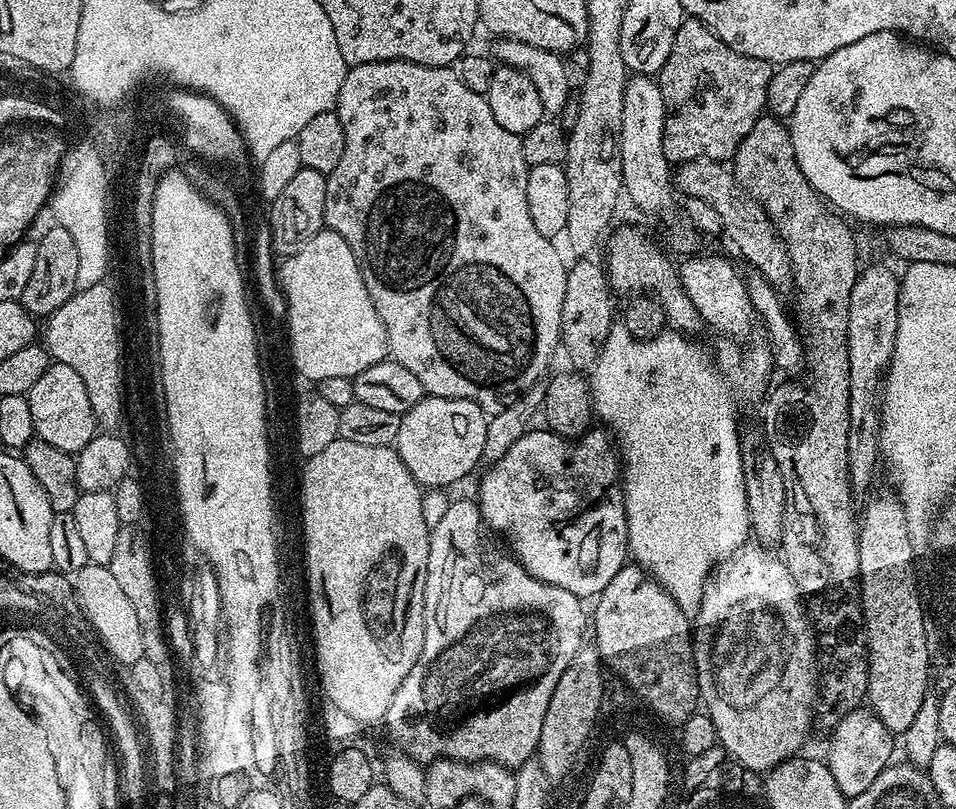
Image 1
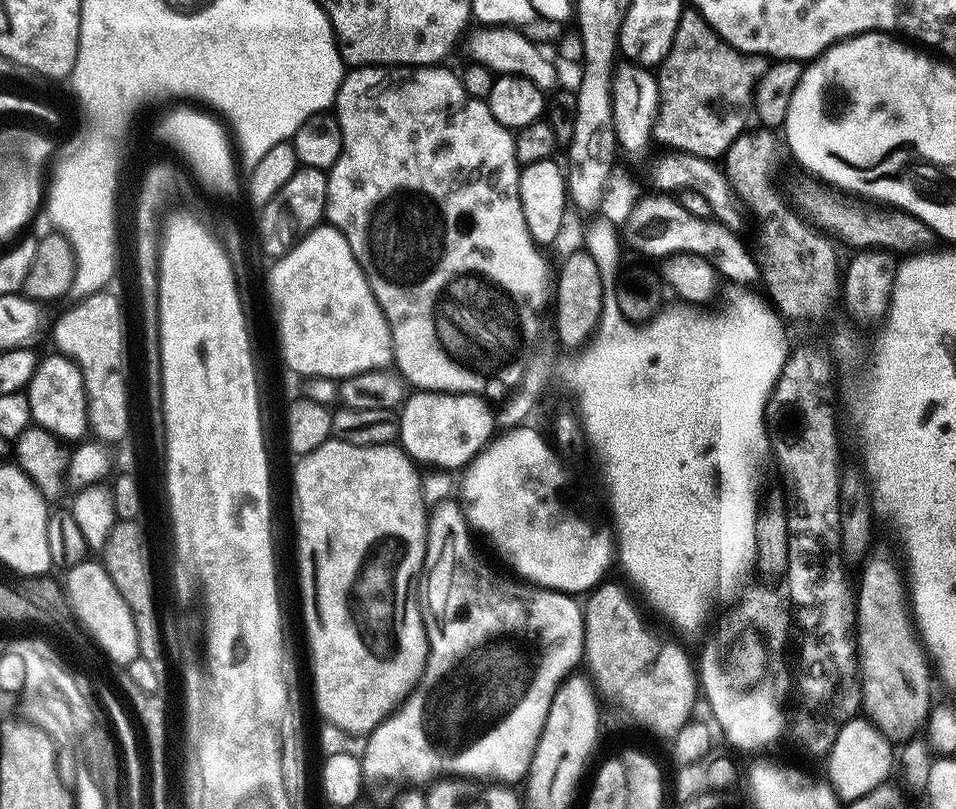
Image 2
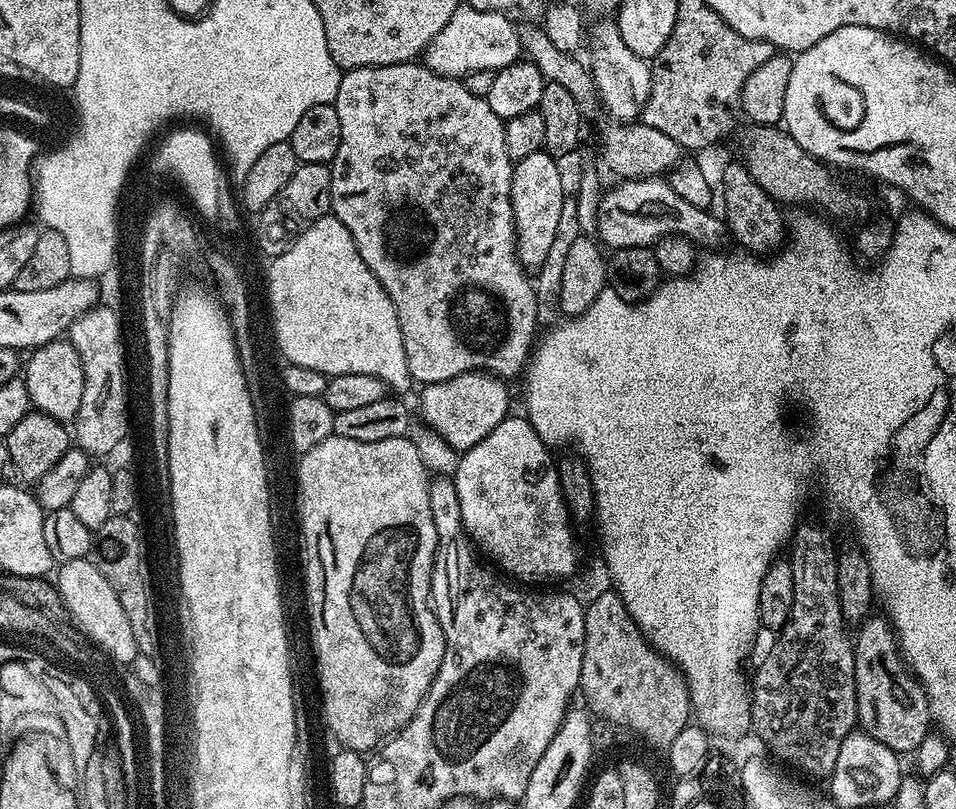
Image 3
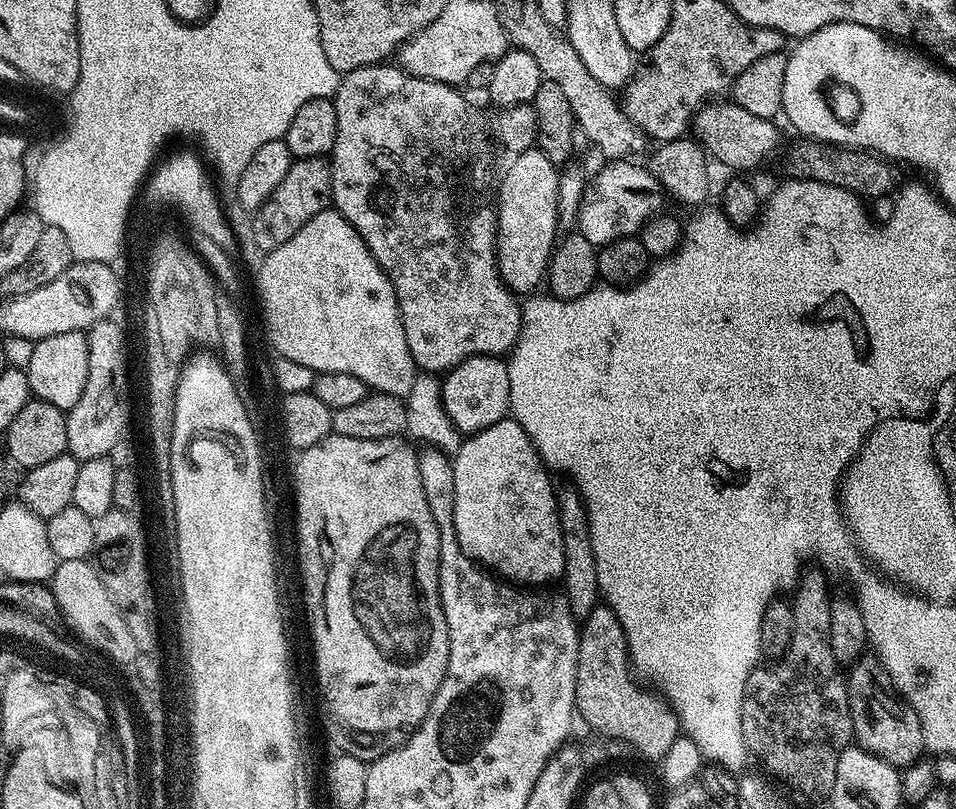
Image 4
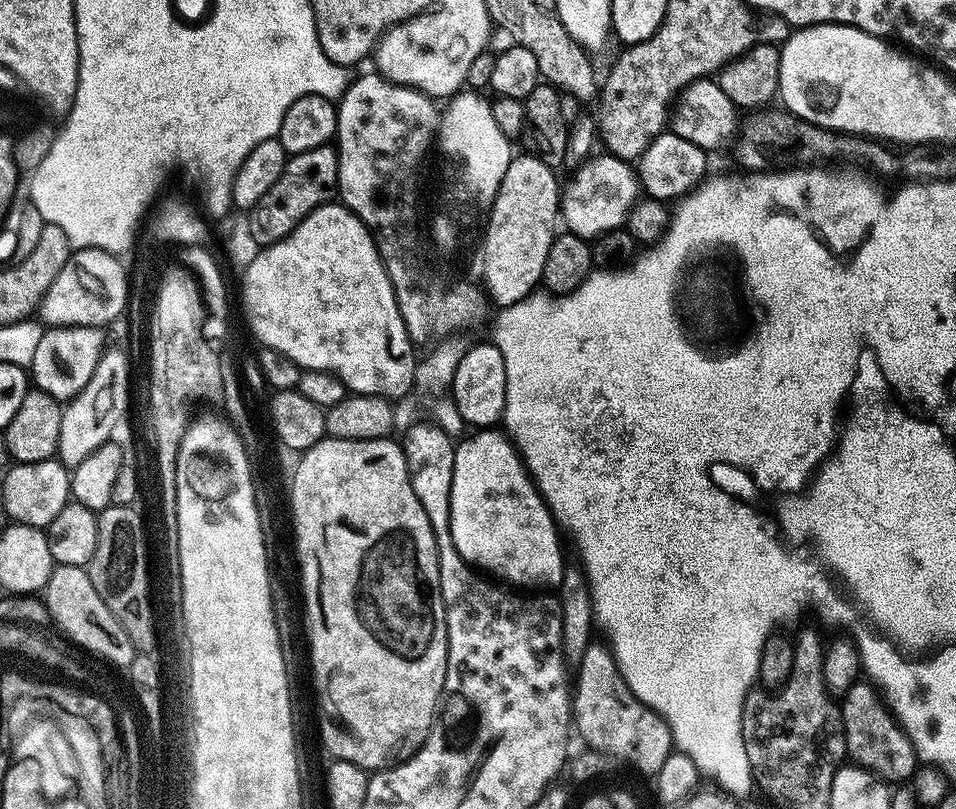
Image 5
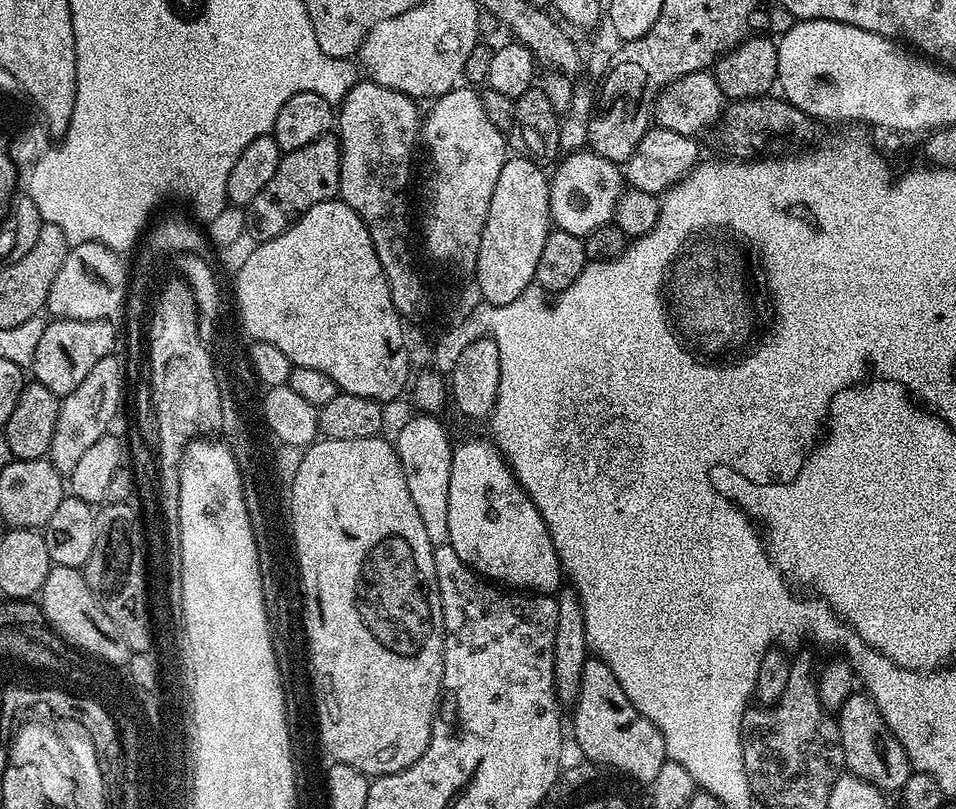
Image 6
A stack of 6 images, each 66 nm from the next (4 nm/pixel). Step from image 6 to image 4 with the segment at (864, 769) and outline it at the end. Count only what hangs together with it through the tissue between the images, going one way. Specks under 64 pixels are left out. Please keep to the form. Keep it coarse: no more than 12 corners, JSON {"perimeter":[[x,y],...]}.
{"perimeter":[[872,654],[846,679],[855,743],[898,770],[926,752],[922,722]]}

